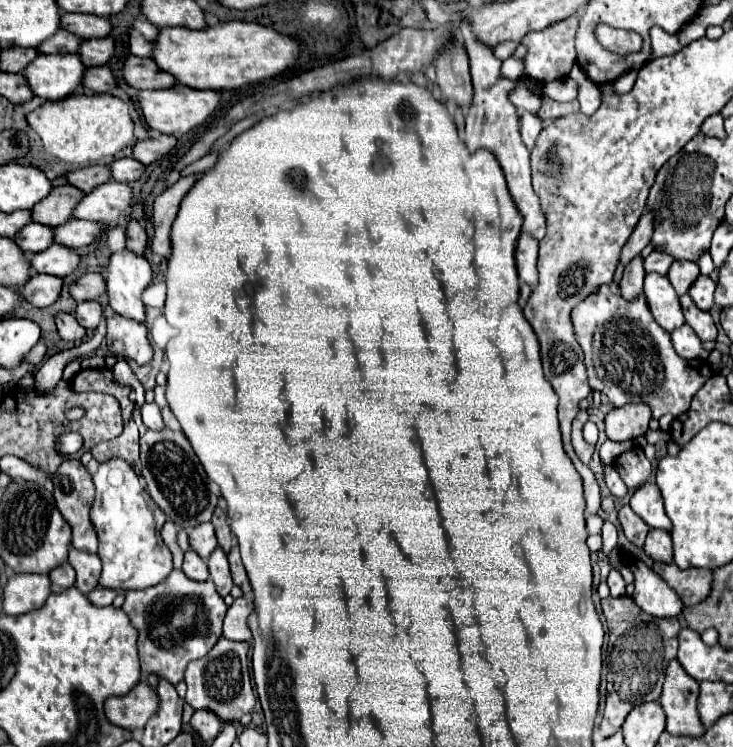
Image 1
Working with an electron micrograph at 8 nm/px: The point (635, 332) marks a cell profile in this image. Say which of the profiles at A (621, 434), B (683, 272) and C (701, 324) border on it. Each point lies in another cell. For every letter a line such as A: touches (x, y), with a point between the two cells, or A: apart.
A: touches (638, 402)
B: apart
C: apart

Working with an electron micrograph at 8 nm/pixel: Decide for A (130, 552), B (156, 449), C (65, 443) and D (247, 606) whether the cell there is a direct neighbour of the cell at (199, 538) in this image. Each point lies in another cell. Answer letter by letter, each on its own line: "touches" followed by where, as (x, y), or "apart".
A: apart
B: touches (199, 524)
C: apart
D: apart

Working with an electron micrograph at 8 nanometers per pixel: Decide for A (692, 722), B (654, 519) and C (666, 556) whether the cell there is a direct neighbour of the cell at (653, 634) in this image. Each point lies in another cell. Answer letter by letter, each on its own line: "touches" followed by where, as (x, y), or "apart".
A: touches (664, 677)
B: apart
C: apart

